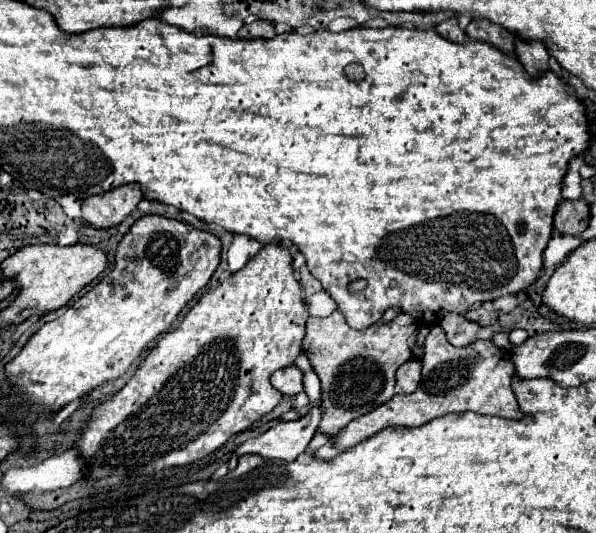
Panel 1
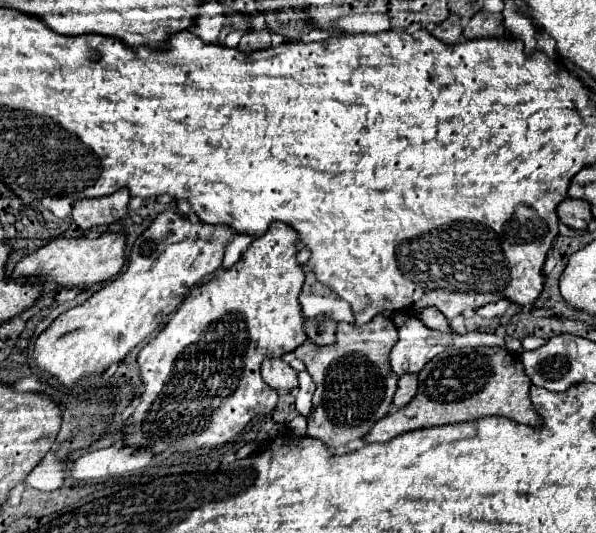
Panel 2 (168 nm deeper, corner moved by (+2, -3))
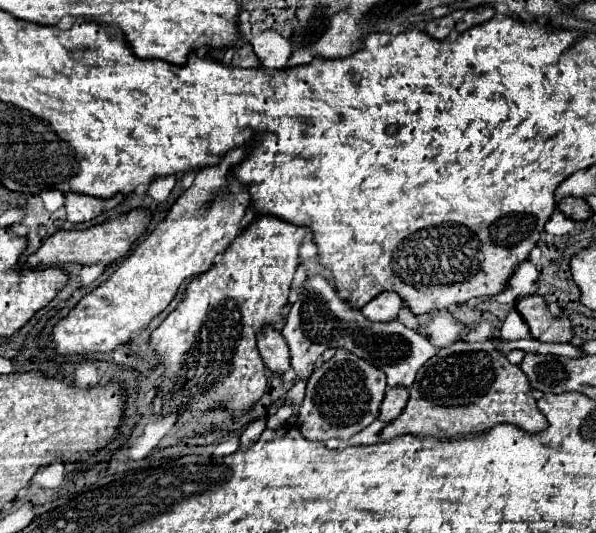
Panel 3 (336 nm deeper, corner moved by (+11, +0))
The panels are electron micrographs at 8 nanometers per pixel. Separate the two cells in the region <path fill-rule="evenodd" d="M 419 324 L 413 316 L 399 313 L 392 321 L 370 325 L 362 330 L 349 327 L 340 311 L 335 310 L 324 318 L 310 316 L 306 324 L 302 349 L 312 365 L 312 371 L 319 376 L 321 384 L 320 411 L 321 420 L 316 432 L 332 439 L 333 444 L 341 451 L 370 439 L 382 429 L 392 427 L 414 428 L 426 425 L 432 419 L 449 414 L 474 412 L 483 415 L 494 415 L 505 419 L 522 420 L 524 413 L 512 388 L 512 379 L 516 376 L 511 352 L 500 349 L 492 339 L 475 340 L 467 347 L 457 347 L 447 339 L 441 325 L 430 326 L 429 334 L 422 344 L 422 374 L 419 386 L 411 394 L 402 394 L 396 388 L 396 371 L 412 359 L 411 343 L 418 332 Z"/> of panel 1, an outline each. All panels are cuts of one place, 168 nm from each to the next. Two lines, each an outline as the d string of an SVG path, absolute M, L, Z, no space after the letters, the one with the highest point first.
M338 310L324 318L310 316L302 349L321 384L321 420L317 433L333 439L354 419L383 406L397 394L396 371L412 359L410 345L418 328L414 317L403 312L392 321L379 320L362 330L349 327Z
M441 325L430 326L429 334L422 344L422 374L419 386L411 394L397 392L394 397L360 419L354 419L332 439L341 451L370 439L382 429L392 427L414 428L426 425L432 419L449 414L474 412L494 415L505 419L522 420L524 413L512 388L512 379L516 376L511 352L500 349L492 339L475 340L467 347L457 347L447 339Z

